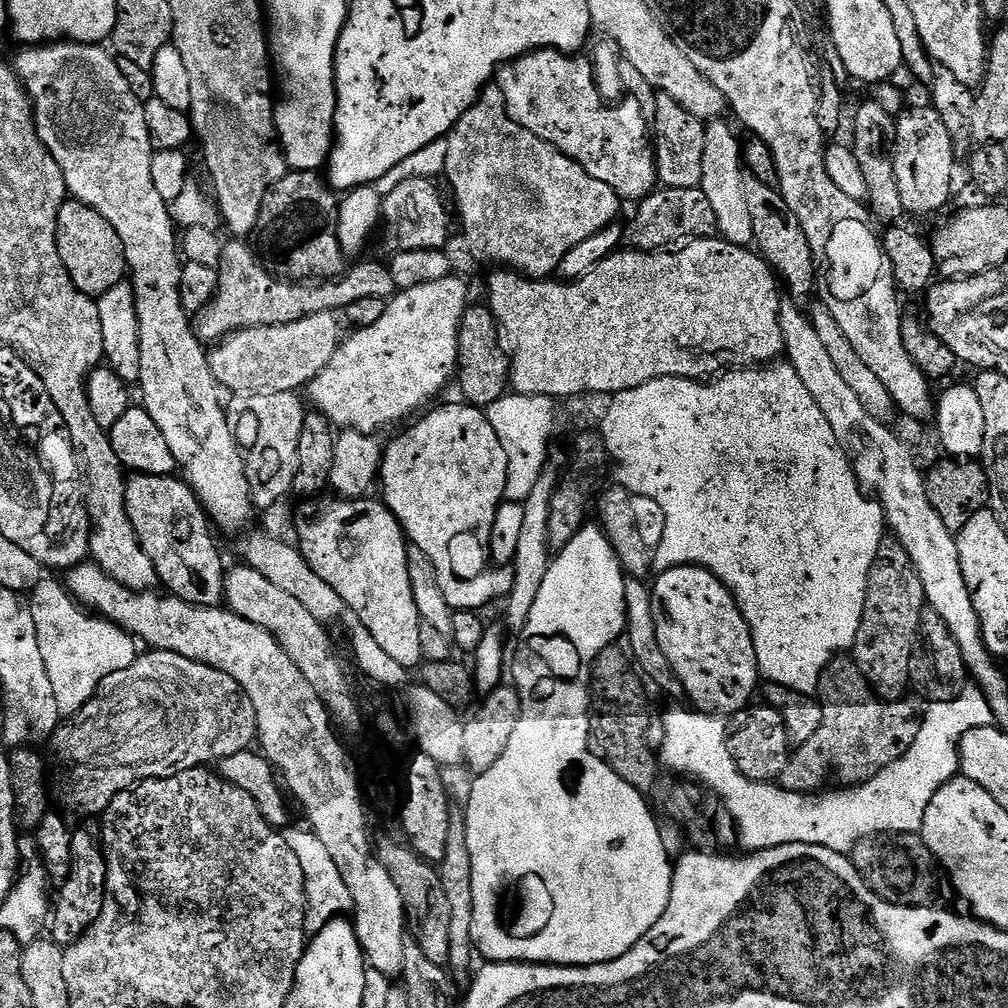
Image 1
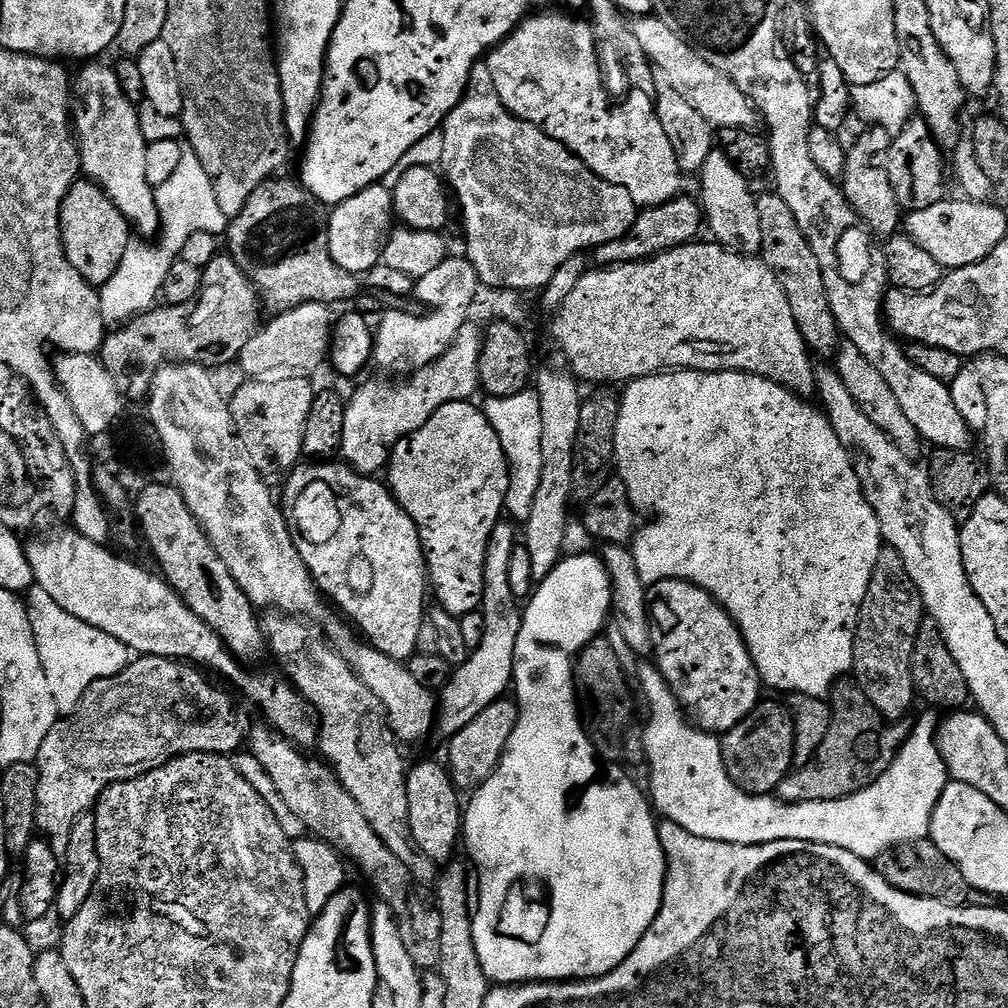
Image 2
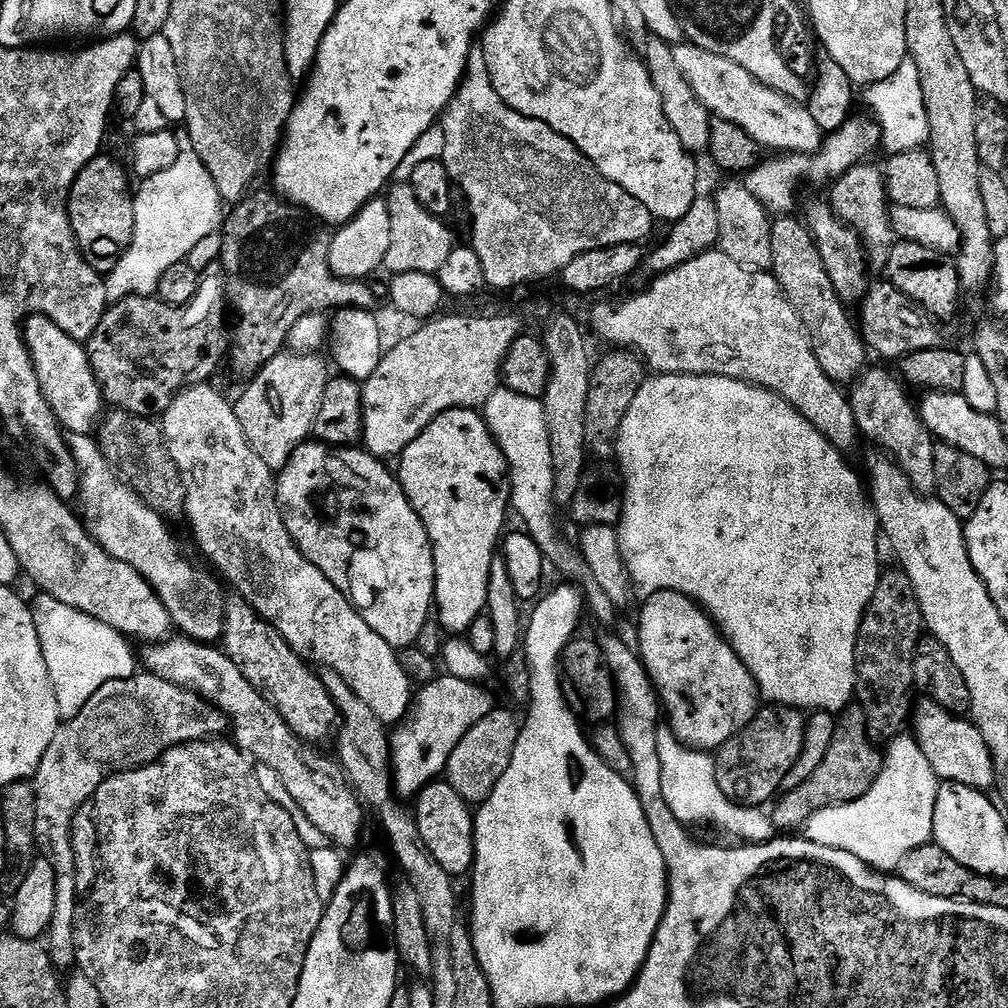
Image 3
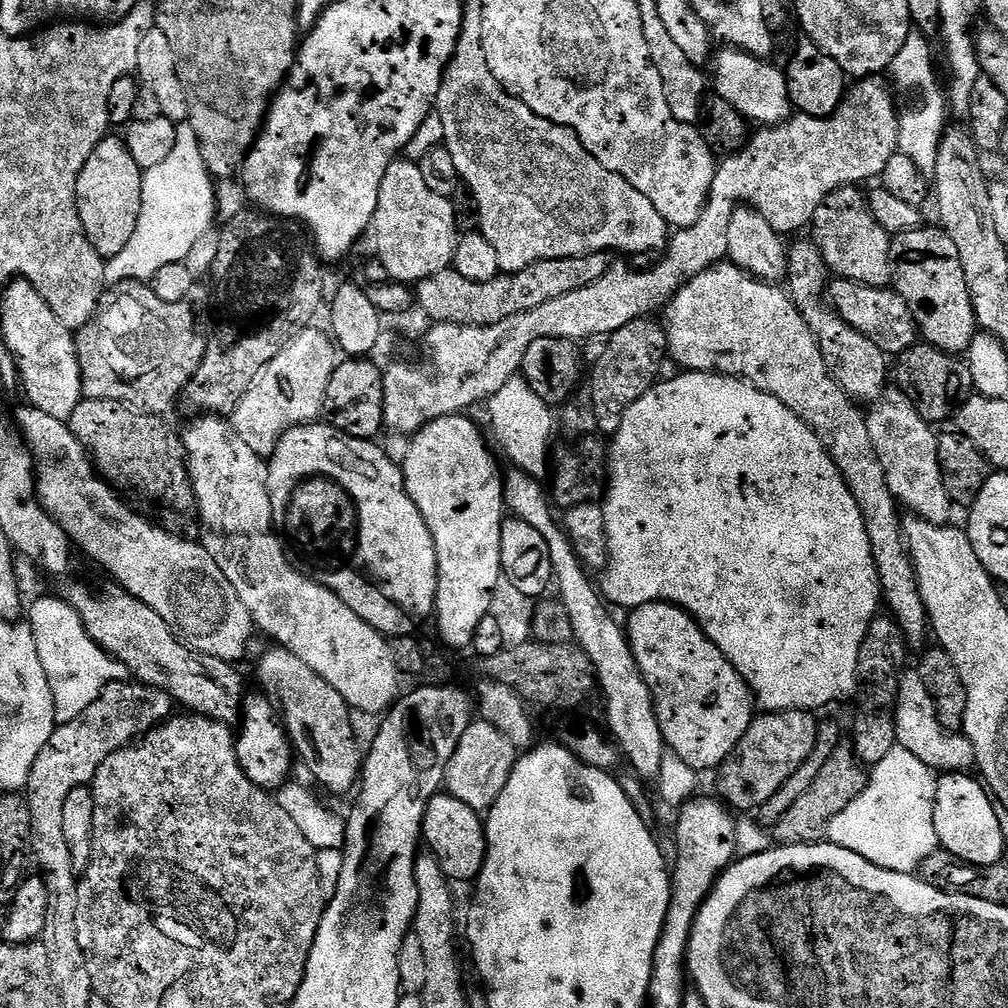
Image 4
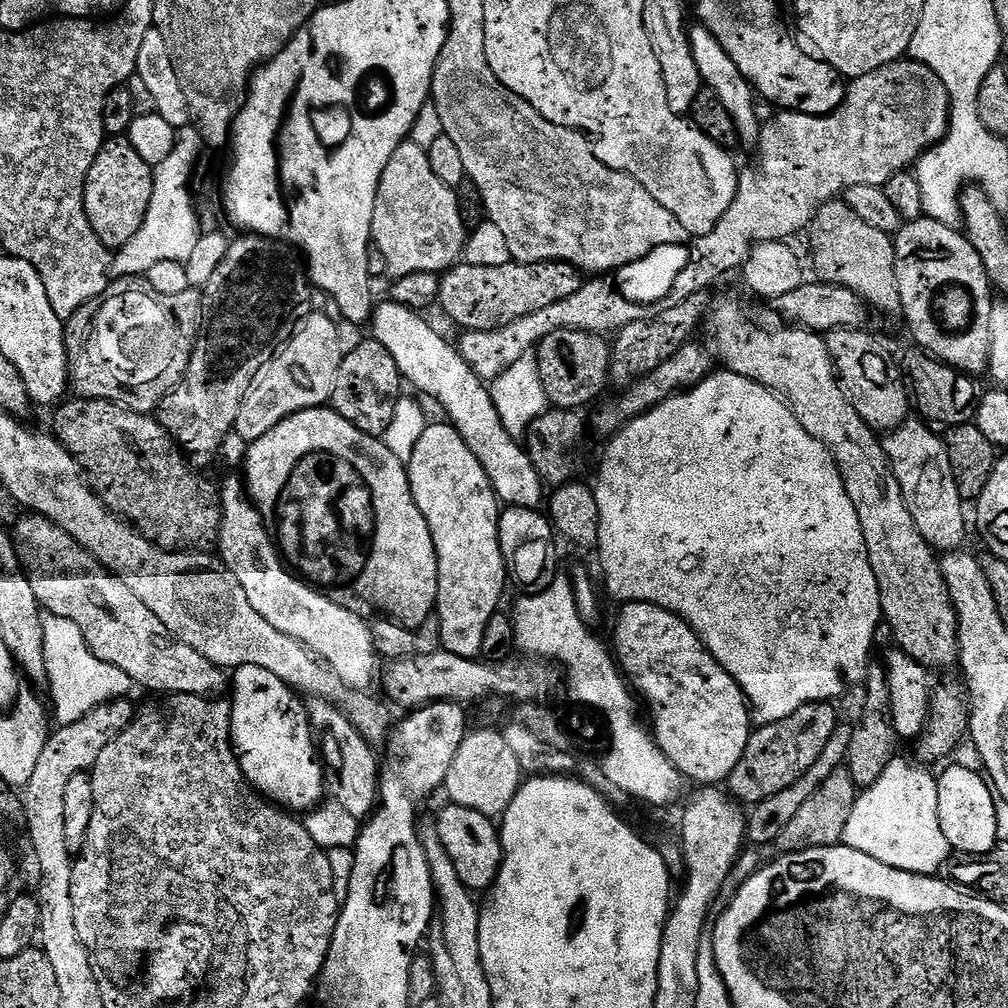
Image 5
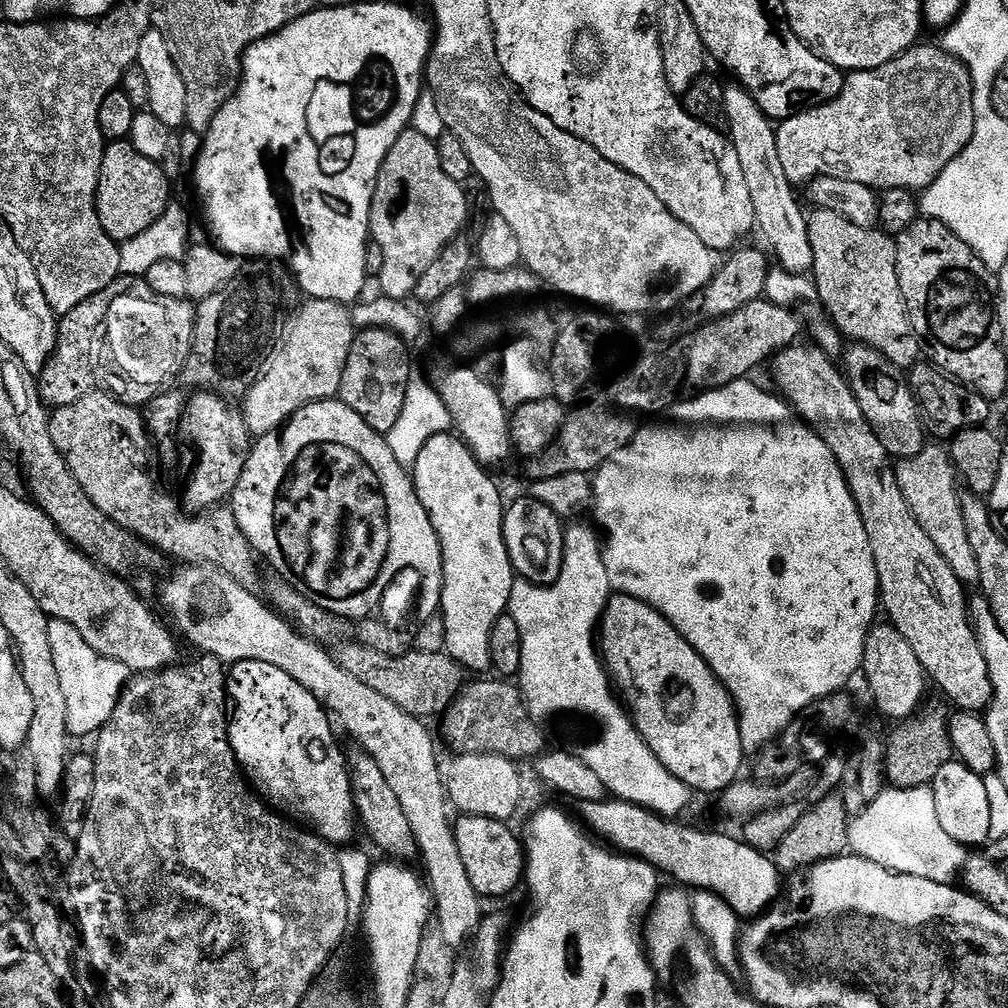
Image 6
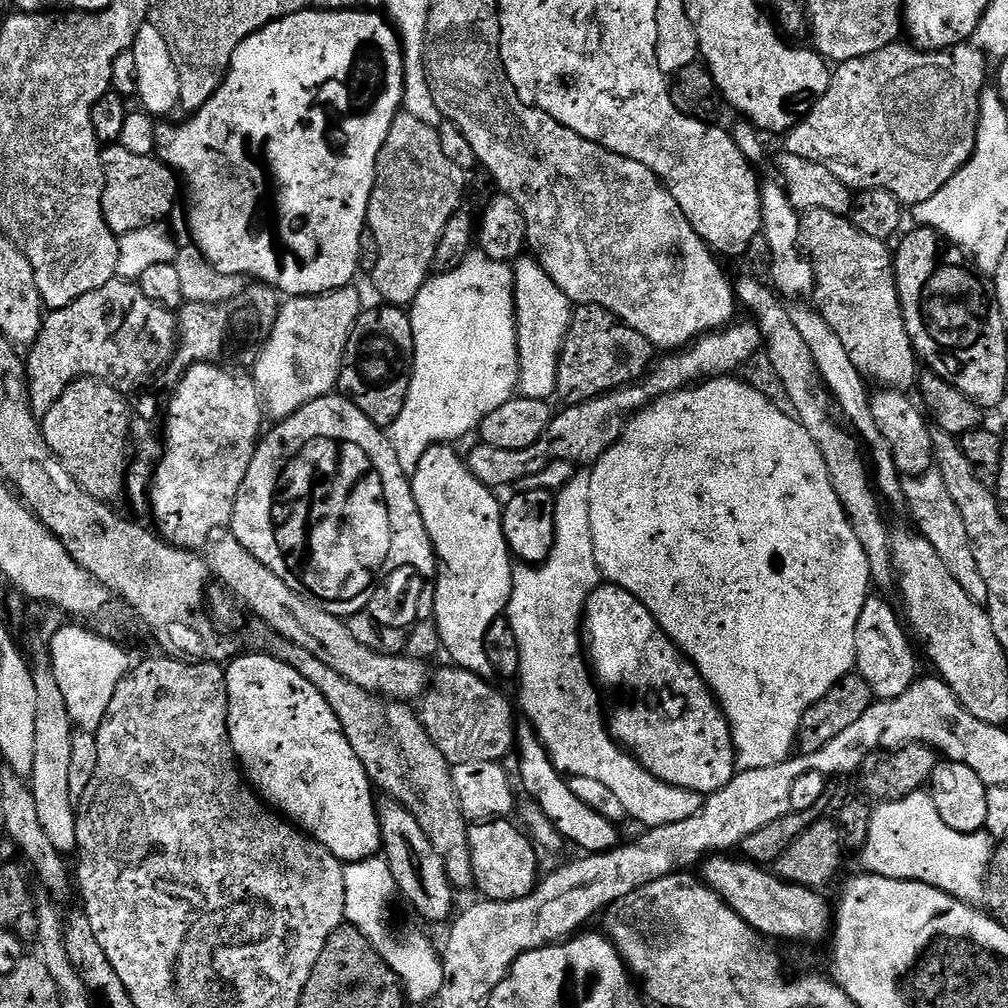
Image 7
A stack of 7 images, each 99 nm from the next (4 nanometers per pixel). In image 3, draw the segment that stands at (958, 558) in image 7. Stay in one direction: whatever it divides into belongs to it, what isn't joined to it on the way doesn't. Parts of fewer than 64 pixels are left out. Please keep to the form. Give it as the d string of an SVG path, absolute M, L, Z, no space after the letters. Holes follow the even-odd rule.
M865 367L850 388L850 399L859 435L877 444L895 460L912 487L921 494L936 491L934 482L934 437L920 420L917 405L907 396L905 385L884 368Z

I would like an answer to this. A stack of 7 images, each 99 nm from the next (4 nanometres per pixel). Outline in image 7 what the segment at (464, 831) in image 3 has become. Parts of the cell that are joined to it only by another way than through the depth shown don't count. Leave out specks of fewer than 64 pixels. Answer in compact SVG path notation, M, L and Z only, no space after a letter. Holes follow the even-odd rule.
M505 818L503 820L485 820L483 822L476 822L468 829L468 838L470 840L470 858L472 859L472 866L474 868L474 878L476 879L474 888L475 891L480 891L479 894L486 900L517 900L518 898L526 898L535 890L538 883L538 875L536 876L536 855L538 855L537 849L534 847L531 839L519 827L516 828L512 825L511 819Z

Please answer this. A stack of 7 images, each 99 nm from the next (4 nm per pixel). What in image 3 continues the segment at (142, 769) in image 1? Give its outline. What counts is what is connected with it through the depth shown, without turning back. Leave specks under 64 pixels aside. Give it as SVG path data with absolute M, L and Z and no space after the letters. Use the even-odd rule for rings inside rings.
M147 670L137 671L135 676L130 678L122 678L114 682L106 682L106 686L102 686L102 690L98 690L98 694L94 694L94 698L90 698L90 702L86 702L86 706L82 706L82 710L78 710L78 714L72 720L63 721L58 730L58 734L54 734L54 742L50 742L46 754L42 754L42 762L38 766L34 777L36 785L36 805L38 806L38 818L34 818L34 834L36 835L36 847L39 855L50 862L50 866L54 866L54 874L58 878L58 899L54 902L54 918L48 927L48 935L46 937L46 947L48 955L52 958L52 963L57 969L71 969L76 964L76 943L74 942L74 930L76 929L76 913L78 911L78 893L76 891L76 867L74 866L74 846L70 842L70 826L74 814L78 814L78 810L84 804L89 803L95 797L98 786L102 786L102 782L107 776L111 776L114 772L129 772L135 768L141 768L142 765L157 760L163 752L169 752L171 748L177 748L179 744L189 744L195 740L210 740L220 738L229 731L230 725L228 717L223 716L213 704L207 704L206 701L198 695L197 692L186 690L182 686L174 686L174 682L166 682L166 678L158 678L153 672Z

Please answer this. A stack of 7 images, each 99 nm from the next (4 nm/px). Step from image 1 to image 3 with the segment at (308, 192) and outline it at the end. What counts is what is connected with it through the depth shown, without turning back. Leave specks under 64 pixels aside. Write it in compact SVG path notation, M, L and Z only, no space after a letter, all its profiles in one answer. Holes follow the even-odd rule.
M275 191L256 192L244 197L227 213L220 237L222 250L218 261L226 281L226 300L236 311L236 329L230 332L230 364L238 375L251 378L268 365L285 349L294 324L312 312L331 313L342 308L376 310L382 300L374 296L371 283L359 280L344 280L331 272L330 248L333 233L321 226L312 213L291 204ZM296 228L308 228L296 240Z

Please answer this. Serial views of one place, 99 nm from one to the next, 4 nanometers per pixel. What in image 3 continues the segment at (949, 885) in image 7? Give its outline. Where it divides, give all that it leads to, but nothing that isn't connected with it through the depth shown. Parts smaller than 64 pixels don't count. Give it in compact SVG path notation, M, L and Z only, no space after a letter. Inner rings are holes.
M905 735L903 740L904 752L887 753L874 786L870 786L870 790L866 790L862 798L849 804L835 804L832 808L823 808L808 819L808 823L802 828L806 839L818 846L846 850L846 854L854 854L854 858L877 870L895 870L898 862L902 862L902 858L906 858L910 850L918 850L932 840L934 806L938 802L941 781L934 774L930 762L926 762L926 754L922 754L915 735Z

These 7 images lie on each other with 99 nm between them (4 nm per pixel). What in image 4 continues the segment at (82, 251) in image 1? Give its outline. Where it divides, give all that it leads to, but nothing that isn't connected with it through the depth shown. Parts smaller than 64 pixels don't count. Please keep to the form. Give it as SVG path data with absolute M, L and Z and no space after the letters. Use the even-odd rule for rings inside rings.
M109 134L105 136L98 146L94 146L94 154L86 158L86 166L82 166L82 174L78 174L76 183L76 205L78 206L78 218L82 218L82 230L86 230L86 238L90 238L90 246L98 250L98 254L105 258L111 258L122 254L126 242L134 235L134 229L138 227L138 214L142 210L142 182L144 181L144 169L134 162L134 156L124 145L119 135Z

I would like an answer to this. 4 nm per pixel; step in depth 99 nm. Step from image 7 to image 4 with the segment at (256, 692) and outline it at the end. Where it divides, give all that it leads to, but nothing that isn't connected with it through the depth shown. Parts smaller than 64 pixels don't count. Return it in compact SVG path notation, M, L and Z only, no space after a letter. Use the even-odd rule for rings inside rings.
M263 694L245 695L242 719L239 721L236 736L236 757L250 782L260 788L279 790L289 779L288 771L292 768L292 760L294 761L292 742L276 705Z

